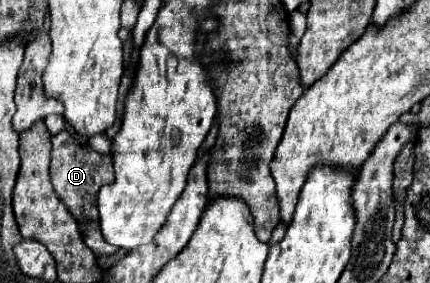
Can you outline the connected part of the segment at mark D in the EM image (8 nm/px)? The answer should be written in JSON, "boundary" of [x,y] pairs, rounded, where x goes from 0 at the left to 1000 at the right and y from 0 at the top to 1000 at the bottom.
{"boundary":[[[140,463],[121,484],[121,576],[116,576],[116,625],[130,689],[144,717],[163,739],[181,788],[200,774],[228,774],[223,746],[223,682],[237,654],[265,640],[265,590],[256,548],[237,548],[219,534],[202,509],[191,512],[172,491],[167,470]]]}

